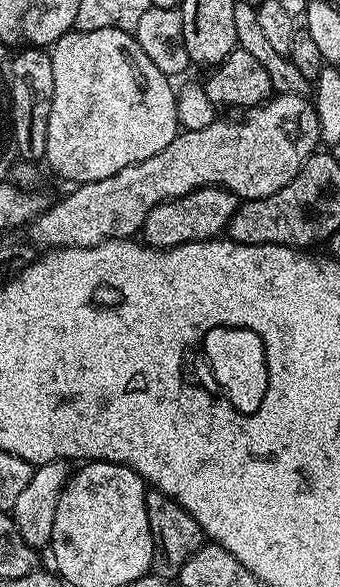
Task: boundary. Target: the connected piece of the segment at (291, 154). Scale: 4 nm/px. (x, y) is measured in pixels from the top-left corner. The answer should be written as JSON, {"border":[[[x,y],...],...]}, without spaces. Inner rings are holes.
{"border":[[[277,94],[268,102],[252,109],[246,116],[249,116],[246,120],[237,120],[234,124],[214,122],[201,130],[178,131],[173,141],[159,150],[159,154],[151,154],[151,158],[143,158],[143,162],[135,162],[119,170],[119,174],[111,174],[111,178],[76,185],[72,189],[74,192],[67,193],[62,200],[54,199],[46,212],[33,219],[27,232],[34,236],[32,239],[38,245],[45,244],[41,246],[90,248],[102,240],[128,240],[136,237],[144,229],[147,214],[151,214],[155,206],[183,194],[191,194],[196,188],[225,188],[228,192],[234,192],[242,201],[267,198],[283,190],[283,186],[287,186],[287,182],[299,174],[299,170],[322,143],[314,101],[295,94]]]}

